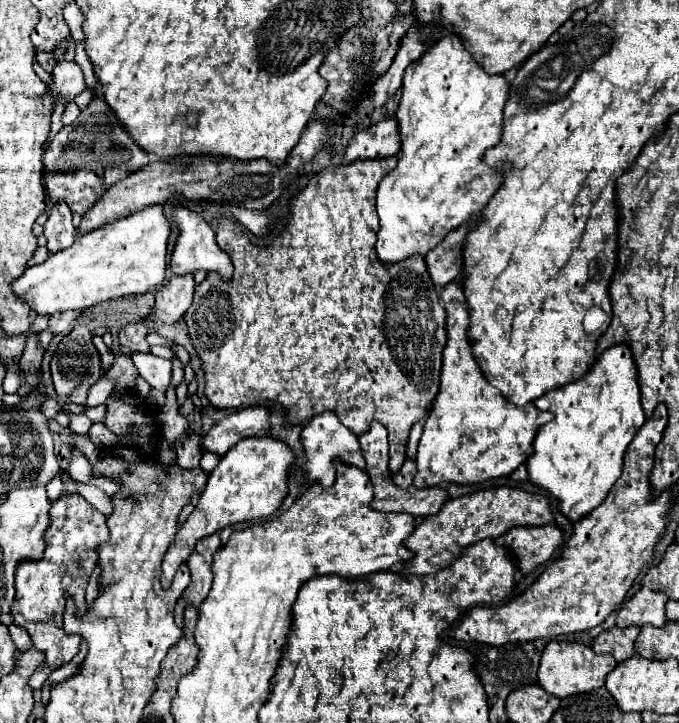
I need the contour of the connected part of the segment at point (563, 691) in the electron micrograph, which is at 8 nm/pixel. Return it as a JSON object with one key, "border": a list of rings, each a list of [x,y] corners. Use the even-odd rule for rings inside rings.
{"border":[[[550,641],[542,653],[540,669],[538,669],[538,683],[540,687],[554,695],[554,697],[568,697],[584,691],[592,691],[596,687],[602,687],[606,681],[606,675],[616,667],[616,661],[612,655],[600,655],[594,653],[590,647],[580,643],[568,643],[568,641]]]}

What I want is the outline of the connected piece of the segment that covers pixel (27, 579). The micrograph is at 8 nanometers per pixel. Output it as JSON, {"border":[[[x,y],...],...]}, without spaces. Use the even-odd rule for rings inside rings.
{"border":[[[66,495],[52,503],[52,525],[44,533],[46,549],[42,561],[24,561],[16,569],[16,597],[10,607],[14,623],[24,627],[32,637],[38,651],[46,655],[44,663],[30,677],[30,687],[42,689],[50,671],[60,669],[70,663],[80,649],[80,635],[68,635],[62,627],[62,615],[66,611],[66,595],[76,603],[76,613],[84,615],[88,611],[84,601],[84,589],[96,567],[96,547],[108,541],[106,517],[96,511],[84,497]]]}

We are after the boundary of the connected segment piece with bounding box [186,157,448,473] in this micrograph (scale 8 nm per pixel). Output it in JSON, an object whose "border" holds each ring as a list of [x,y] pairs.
{"border":[[[396,157],[386,159],[368,159],[368,161],[356,161],[350,165],[338,165],[332,169],[324,169],[322,173],[314,175],[310,183],[292,199],[290,203],[290,225],[274,239],[274,247],[254,247],[248,241],[248,235],[238,229],[238,223],[232,219],[222,217],[216,239],[218,247],[226,253],[230,253],[234,275],[230,283],[224,283],[216,273],[208,273],[208,277],[196,287],[194,291],[194,303],[186,313],[186,327],[190,341],[196,349],[196,355],[202,361],[202,371],[206,377],[204,383],[204,395],[208,397],[210,405],[216,409],[238,409],[238,405],[252,405],[258,401],[274,401],[280,403],[282,409],[288,413],[288,425],[306,425],[308,419],[314,415],[320,415],[324,411],[334,411],[344,427],[348,427],[352,433],[362,435],[370,429],[372,421],[382,423],[388,429],[388,441],[390,441],[390,473],[398,473],[404,459],[406,459],[406,443],[408,433],[414,423],[418,423],[428,409],[432,407],[434,397],[438,395],[440,387],[440,367],[442,367],[442,351],[446,345],[446,311],[438,301],[438,293],[434,291],[434,283],[430,281],[430,275],[426,271],[426,263],[422,257],[410,257],[396,265],[384,265],[378,261],[374,243],[376,243],[376,231],[378,231],[378,213],[376,213],[376,187],[388,171],[396,167]]]}

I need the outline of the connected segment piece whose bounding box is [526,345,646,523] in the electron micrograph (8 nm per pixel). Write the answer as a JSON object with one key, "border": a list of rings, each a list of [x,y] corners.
{"border":[[[616,345],[606,349],[592,365],[592,371],[588,371],[580,381],[548,391],[546,395],[534,401],[534,407],[540,411],[554,413],[554,419],[546,423],[536,435],[534,455],[526,463],[528,477],[534,485],[544,487],[558,501],[558,511],[564,517],[576,523],[582,517],[586,517],[590,511],[594,511],[606,499],[608,491],[614,487],[616,479],[622,475],[622,457],[628,443],[646,421],[642,405],[640,405],[636,365],[634,365],[630,349],[626,345]]]}

